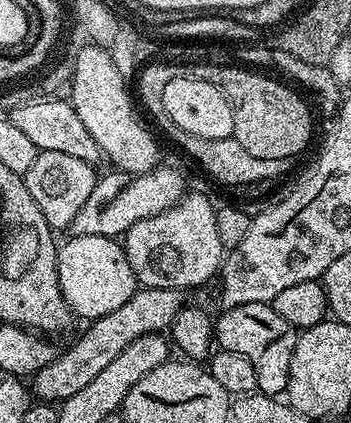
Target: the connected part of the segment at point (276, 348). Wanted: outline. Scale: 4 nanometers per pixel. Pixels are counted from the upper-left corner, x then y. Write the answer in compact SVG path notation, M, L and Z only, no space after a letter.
M253 303L252 305L236 305L235 307L225 308L221 312L222 316L217 316L214 325L214 337L217 346L224 351L240 353L240 357L248 357L252 361L252 369L256 369L256 381L258 391L263 395L278 397L283 394L288 385L288 369L292 369L292 349L296 349L296 341L299 332L276 309L269 303Z

